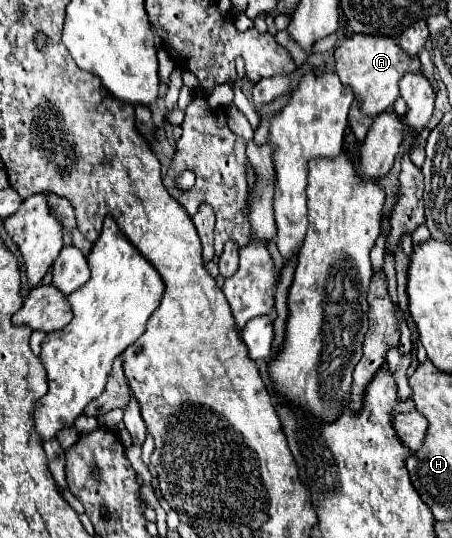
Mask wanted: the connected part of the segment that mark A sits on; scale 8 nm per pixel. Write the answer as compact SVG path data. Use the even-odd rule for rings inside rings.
M349 35L335 47L335 71L343 85L349 85L361 99L361 111L375 117L393 107L399 97L399 79L407 71L421 71L417 57L407 55L393 39L381 35Z

